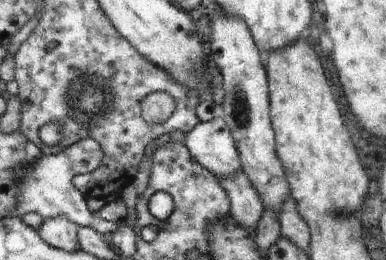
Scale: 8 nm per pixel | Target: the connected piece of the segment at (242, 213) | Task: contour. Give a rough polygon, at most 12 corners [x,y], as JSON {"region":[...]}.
{"region":[[242,171],[216,177],[230,216],[254,236],[263,204]]}

